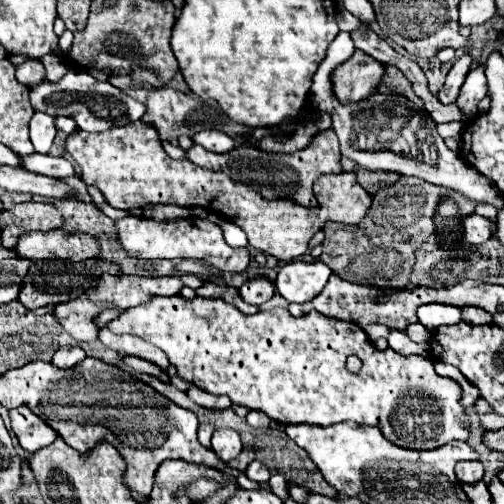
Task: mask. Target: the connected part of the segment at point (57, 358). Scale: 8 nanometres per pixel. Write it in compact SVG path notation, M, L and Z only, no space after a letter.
M64 346L58 348L52 356L52 364L60 366L60 368L72 368L76 364L80 364L86 358L84 351L78 346Z

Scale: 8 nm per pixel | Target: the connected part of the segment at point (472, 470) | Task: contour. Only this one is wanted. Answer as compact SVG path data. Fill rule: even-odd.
M458 462L456 464L456 476L462 484L474 484L480 482L484 474L482 462Z

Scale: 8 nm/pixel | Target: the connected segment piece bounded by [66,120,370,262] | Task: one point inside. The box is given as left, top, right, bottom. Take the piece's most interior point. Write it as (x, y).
(127, 164)

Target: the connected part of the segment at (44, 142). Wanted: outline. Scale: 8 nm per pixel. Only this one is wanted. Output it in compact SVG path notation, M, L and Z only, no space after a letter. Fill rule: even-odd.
M36 112L34 118L30 120L30 142L34 144L36 152L46 154L52 146L52 140L56 136L54 128L54 118L42 112Z

